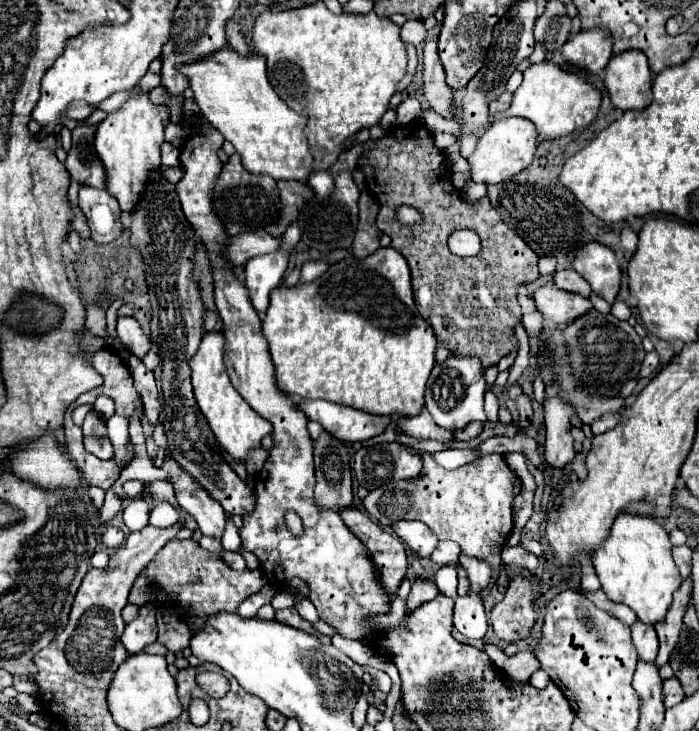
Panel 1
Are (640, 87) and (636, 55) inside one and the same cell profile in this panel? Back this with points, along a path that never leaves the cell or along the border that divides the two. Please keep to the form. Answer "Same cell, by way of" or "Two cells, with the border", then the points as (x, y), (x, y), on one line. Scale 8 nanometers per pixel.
Same cell, by way of (631, 69)

